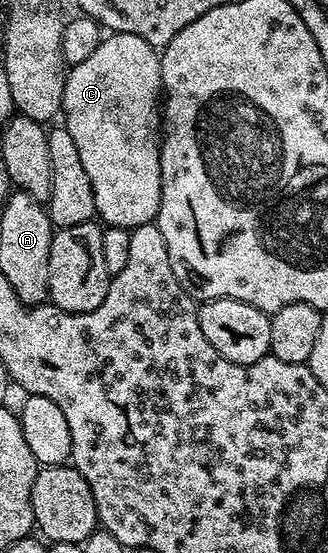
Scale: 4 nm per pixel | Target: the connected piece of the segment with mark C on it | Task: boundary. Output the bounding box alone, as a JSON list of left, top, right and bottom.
[62,32,162,231]

